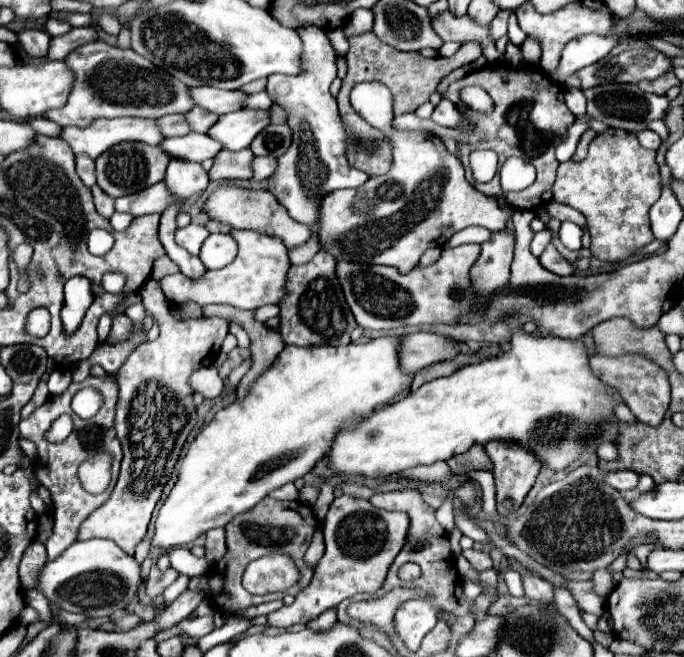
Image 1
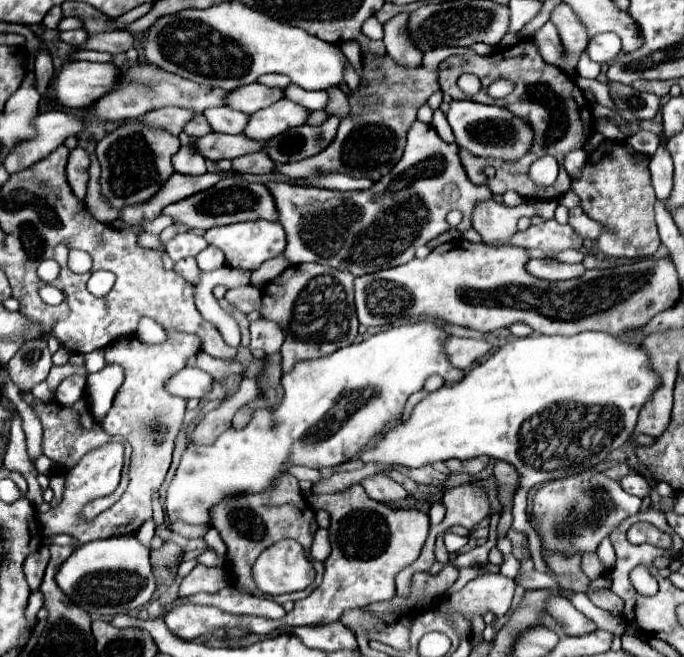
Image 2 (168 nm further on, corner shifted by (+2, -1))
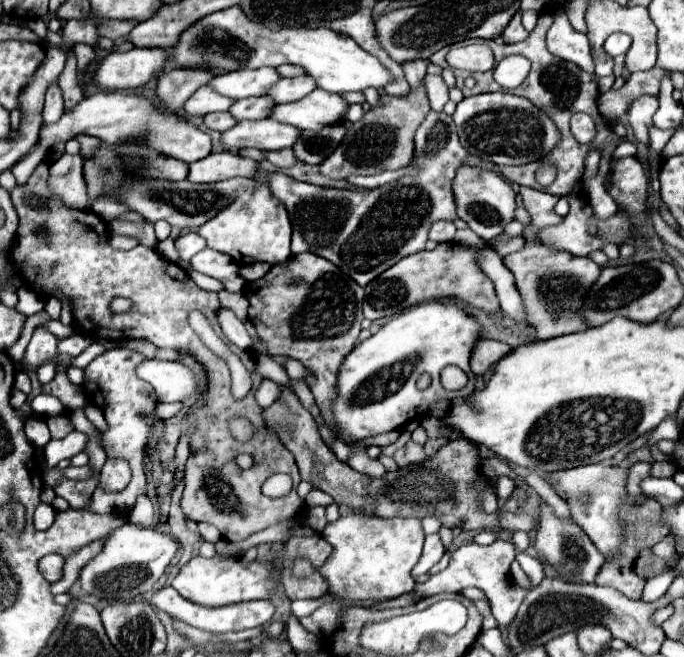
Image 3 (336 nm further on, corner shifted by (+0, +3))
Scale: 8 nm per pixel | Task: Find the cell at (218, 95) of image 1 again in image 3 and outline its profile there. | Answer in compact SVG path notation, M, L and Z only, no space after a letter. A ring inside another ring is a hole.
M304 75L304 77L294 77L294 79L282 79L280 83L276 83L276 87L272 87L268 95L276 103L290 103L290 101L298 101L306 97L314 89L316 89L316 81L310 75Z

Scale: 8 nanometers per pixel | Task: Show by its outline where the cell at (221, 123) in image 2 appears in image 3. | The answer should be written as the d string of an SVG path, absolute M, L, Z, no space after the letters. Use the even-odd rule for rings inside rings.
M246 97L246 99L240 99L232 105L230 113L238 119L238 121L244 121L244 119L264 119L268 115L272 115L272 109L276 107L276 103L272 103L272 99L268 97Z

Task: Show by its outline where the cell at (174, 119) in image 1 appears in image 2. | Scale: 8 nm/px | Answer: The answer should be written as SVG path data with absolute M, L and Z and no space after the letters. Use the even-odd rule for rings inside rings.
M194 115L194 119L190 123L186 123L184 133L192 135L192 137L200 137L200 135L210 133L210 125L206 123L206 119L202 115Z

